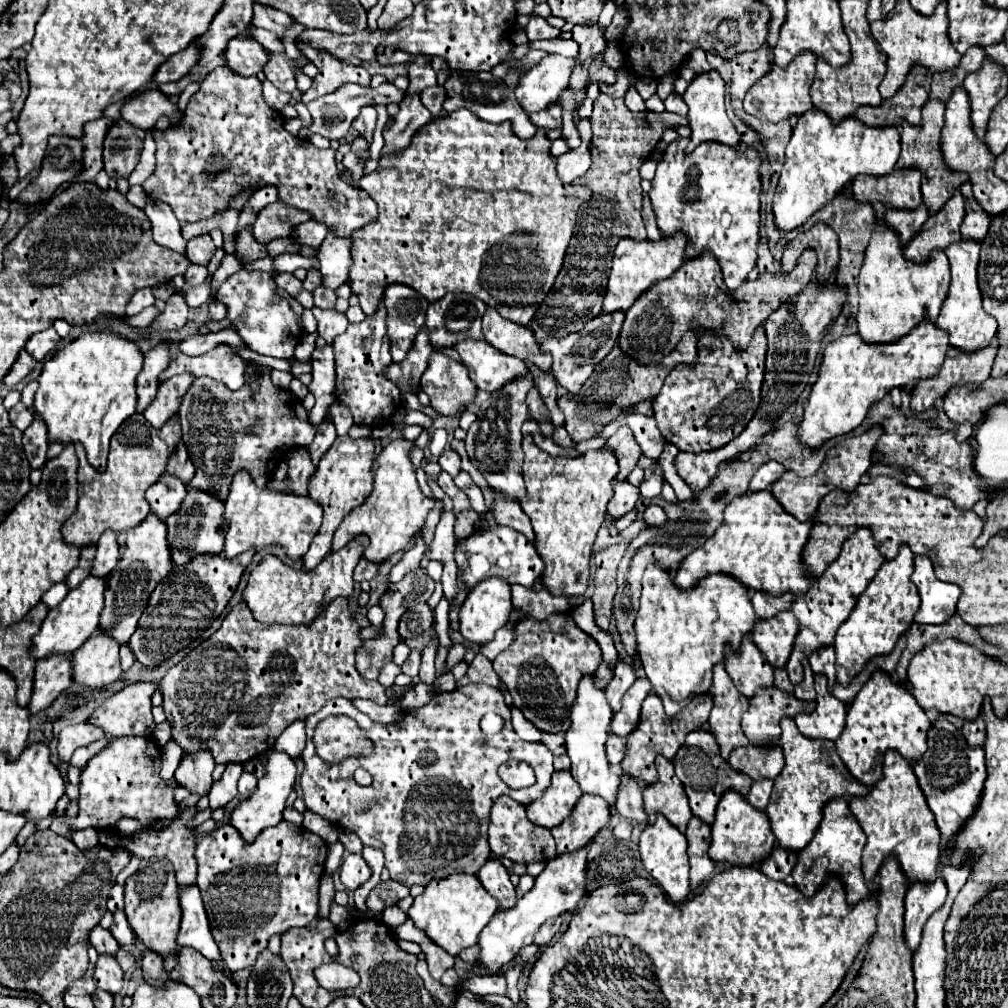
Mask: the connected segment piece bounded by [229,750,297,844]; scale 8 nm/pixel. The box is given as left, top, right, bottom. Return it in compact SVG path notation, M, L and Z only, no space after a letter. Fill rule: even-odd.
M275 750L269 752L269 762L267 762L267 774L259 780L259 786L257 786L257 792L253 792L247 800L243 800L233 812L231 812L231 820L229 824L241 834L243 842L245 844L251 844L265 828L269 826L277 826L283 816L283 808L285 808L285 800L287 796L291 794L293 790L293 784L295 784L295 774L297 774L297 768L295 768L295 762L291 758L287 758L285 754L279 754Z

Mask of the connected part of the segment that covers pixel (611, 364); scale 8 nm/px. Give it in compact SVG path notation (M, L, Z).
M615 346L615 350L595 368L595 374L591 374L591 378L583 384L583 390L577 396L563 396L559 400L559 408L565 414L565 430L569 432L573 442L581 442L581 440L591 440L597 434L603 432L603 428L615 420L615 414L623 408L631 408L639 402L645 400L653 400L663 386L665 376L669 376L671 368L663 366L641 366L635 364L627 354L623 354L619 350L619 346Z

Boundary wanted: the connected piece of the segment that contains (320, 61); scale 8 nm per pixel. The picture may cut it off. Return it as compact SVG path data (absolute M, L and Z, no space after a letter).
M299 46L299 50L317 66L317 76L313 78L313 84L309 92L303 94L303 102L311 102L319 96L325 96L329 92L335 92L339 86L347 82L355 82L361 86L369 86L371 74L365 68L355 68L339 62L335 56L323 54L323 50L315 50L311 46Z

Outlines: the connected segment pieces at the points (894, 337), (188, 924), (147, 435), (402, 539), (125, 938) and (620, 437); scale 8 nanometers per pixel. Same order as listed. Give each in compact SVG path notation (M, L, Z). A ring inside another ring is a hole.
M875 224L859 274L859 336L867 344L889 344L907 336L923 320L935 322L947 298L949 282L951 272L945 252L935 254L935 258L923 266L915 266L915 262L903 258L899 236L887 230L887 226Z
M189 886L187 890L179 892L181 896L181 910L183 910L183 918L181 918L181 930L177 940L181 940L181 946L191 946L195 950L199 950L211 964L215 972L221 972L225 978L229 978L235 986L235 978L233 972L225 966L223 956L211 936L209 930L209 920L201 902L201 894L197 886Z
M133 414L111 438L107 470L103 474L99 474L89 466L83 446L75 444L75 452L79 458L79 472L77 472L79 504L77 514L71 520L67 520L61 528L63 540L67 544L85 548L97 544L101 534L107 530L123 532L127 528L139 526L151 512L145 500L145 490L165 474L167 460L175 452L179 442L181 442L181 426L177 418L167 422L163 430L155 430L153 426L147 424L147 420L141 414Z
M393 440L385 450L381 450L379 458L373 464L373 476L375 476L375 488L367 504L361 508L355 508L339 526L339 532L335 532L331 552L343 548L357 536L367 536L369 546L365 550L365 558L373 564L387 562L393 554L403 552L405 546L411 542L411 538L423 528L425 518L429 510L433 508L433 500L425 498L417 478L415 468L409 460L409 450L413 448L413 442L409 440Z
M115 912L115 914L113 914L111 934L113 934L113 938L115 938L121 946L125 946L125 944L135 944L135 942L137 942L131 926L127 926L127 918L125 918L123 912Z
M623 426L619 428L609 440L607 440L607 450L611 450L617 458L619 464L619 476L617 480L627 480L627 476L631 474L631 470L635 468L639 456L641 456L641 448L637 446L631 428Z

